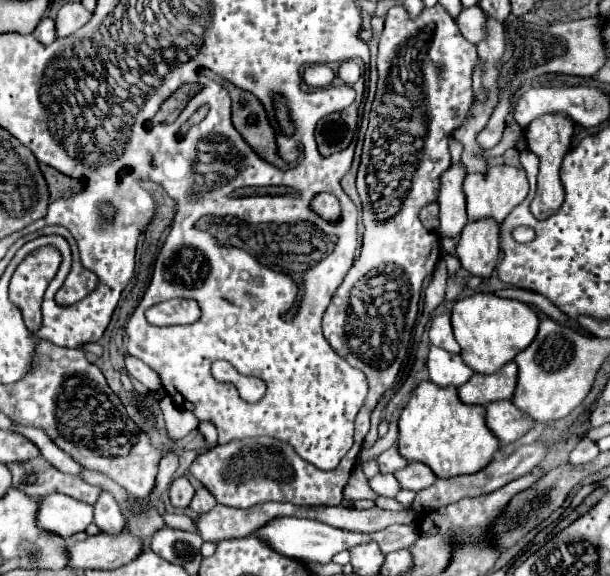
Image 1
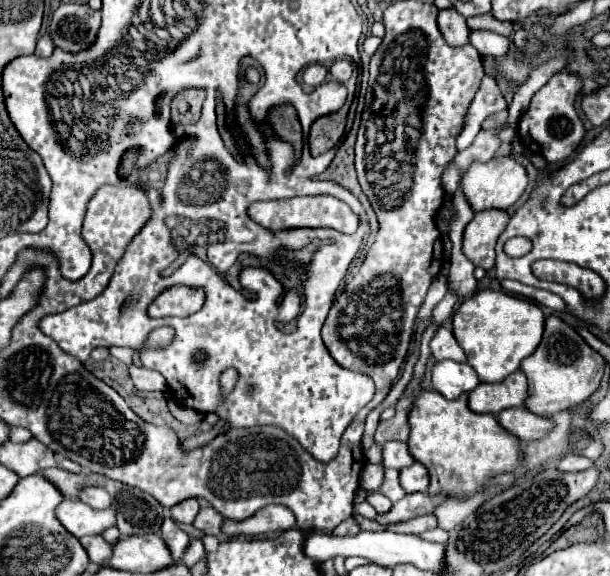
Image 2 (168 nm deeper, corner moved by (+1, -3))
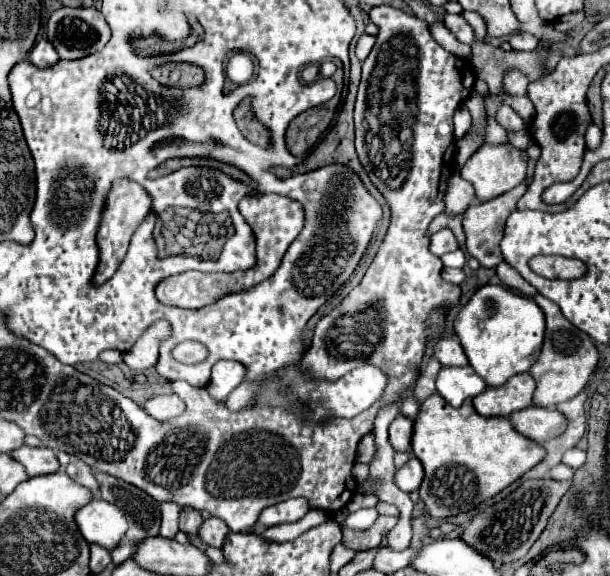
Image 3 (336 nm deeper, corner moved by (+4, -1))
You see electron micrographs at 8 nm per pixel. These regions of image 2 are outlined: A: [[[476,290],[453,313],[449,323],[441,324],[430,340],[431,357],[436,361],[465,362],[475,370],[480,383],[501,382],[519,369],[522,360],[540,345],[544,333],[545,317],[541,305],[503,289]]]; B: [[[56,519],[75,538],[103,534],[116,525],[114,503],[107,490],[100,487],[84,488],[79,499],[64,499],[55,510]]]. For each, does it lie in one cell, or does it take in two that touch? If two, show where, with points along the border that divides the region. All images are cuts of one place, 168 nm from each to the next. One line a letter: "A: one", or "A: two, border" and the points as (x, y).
A: two, border (450, 323), (455, 340), (463, 349), (467, 360)
B: two, border (79, 499), (95, 509), (113, 508)

